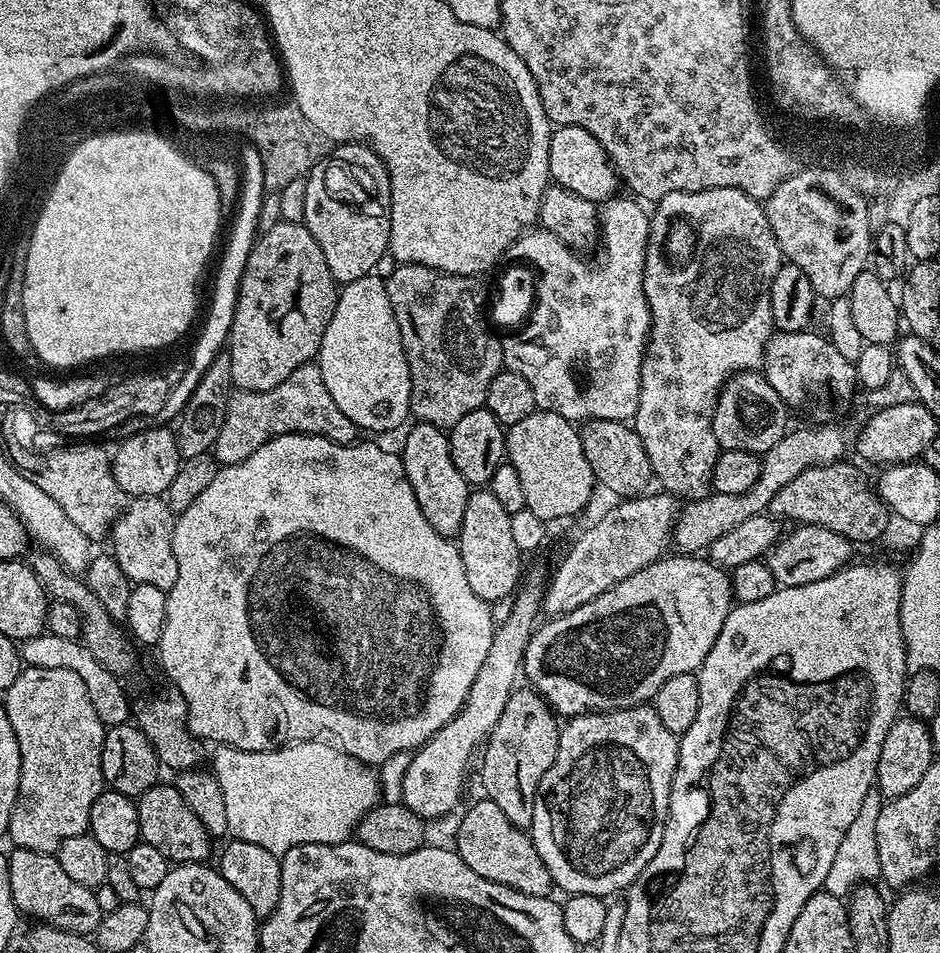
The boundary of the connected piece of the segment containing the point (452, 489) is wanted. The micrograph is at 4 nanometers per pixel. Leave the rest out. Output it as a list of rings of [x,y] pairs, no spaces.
[[[413,423],[413,428],[404,436],[404,449],[398,455],[406,470],[406,478],[414,490],[414,498],[418,498],[418,506],[422,506],[422,514],[426,514],[426,522],[438,530],[438,534],[449,538],[459,537],[462,530],[462,517],[466,514],[466,502],[470,485],[462,474],[458,474],[458,466],[454,466],[454,458],[450,454],[448,432],[433,424]]]

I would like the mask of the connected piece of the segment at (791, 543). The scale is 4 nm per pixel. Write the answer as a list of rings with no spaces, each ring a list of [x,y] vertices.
[[[801,524],[791,530],[793,532],[785,531],[781,535],[766,557],[770,574],[774,574],[779,587],[810,586],[810,582],[822,582],[822,578],[853,563],[854,545],[842,534],[834,534],[834,530],[826,530],[826,526],[817,524]]]

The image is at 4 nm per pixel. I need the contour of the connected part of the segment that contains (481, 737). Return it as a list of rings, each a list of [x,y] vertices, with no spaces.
[[[525,579],[521,583],[512,598],[510,614],[496,624],[490,651],[482,662],[482,670],[478,670],[478,678],[474,678],[474,686],[470,686],[470,694],[465,698],[463,706],[456,711],[454,718],[450,718],[450,722],[446,722],[446,726],[439,728],[425,744],[411,753],[403,779],[402,803],[411,812],[418,814],[421,820],[431,822],[461,807],[460,795],[464,792],[464,775],[468,772],[468,763],[487,741],[498,718],[502,718],[502,710],[506,710],[506,702],[517,687],[516,675],[521,675],[526,646],[541,619],[539,616],[542,616],[545,591],[543,579]]]

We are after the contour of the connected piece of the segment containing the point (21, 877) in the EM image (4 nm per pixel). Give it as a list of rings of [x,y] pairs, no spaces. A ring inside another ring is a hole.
[[[13,847],[11,851],[7,853],[10,894],[14,894],[17,913],[24,915],[25,912],[26,915],[33,916],[33,921],[49,924],[67,932],[95,933],[96,927],[100,925],[102,913],[93,889],[73,882],[66,875],[66,870],[62,870],[53,853],[18,847]]]

